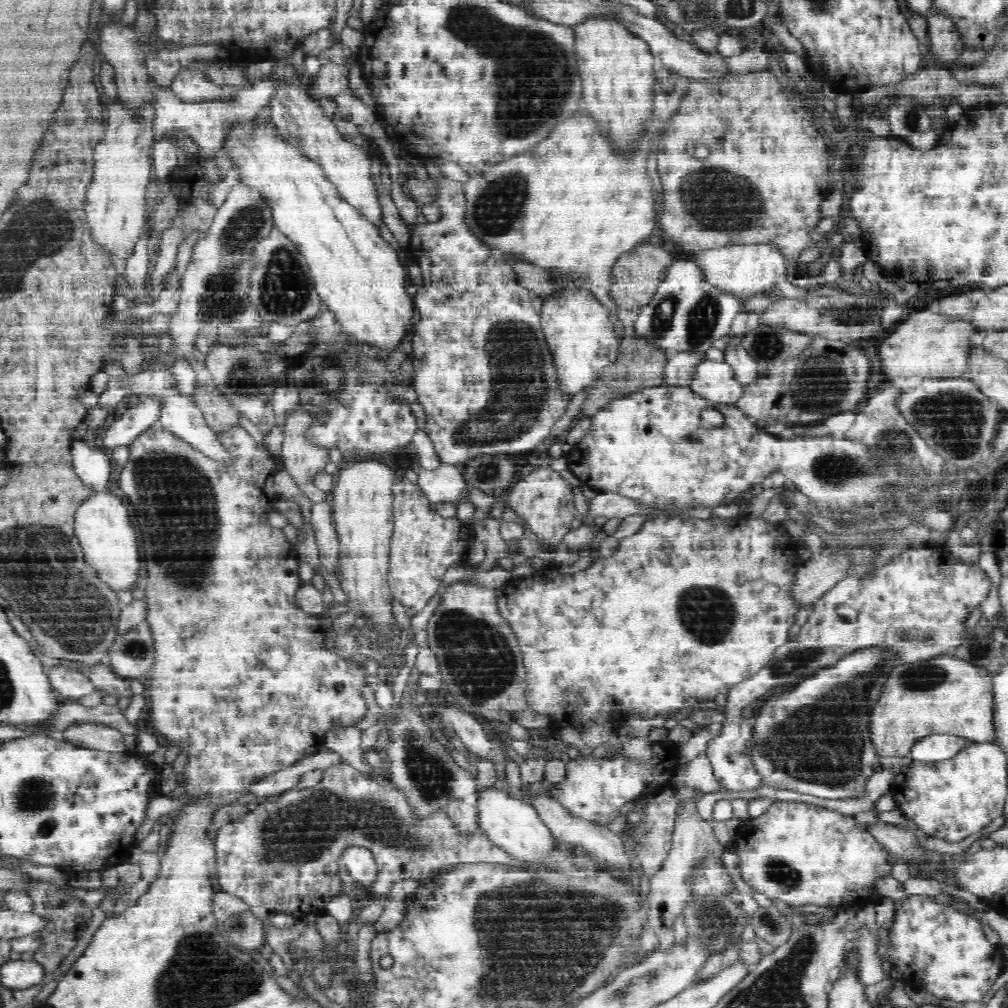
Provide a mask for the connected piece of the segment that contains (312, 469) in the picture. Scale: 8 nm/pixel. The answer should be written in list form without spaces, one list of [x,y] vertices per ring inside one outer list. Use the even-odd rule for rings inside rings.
[[[292,413],[287,415],[285,427],[283,429],[282,451],[280,452],[283,460],[283,469],[286,474],[294,480],[294,484],[304,492],[304,498],[312,503],[322,502],[326,500],[325,492],[315,485],[318,474],[325,472],[326,464],[330,461],[329,453],[324,449],[314,448],[310,445],[310,441],[306,441],[306,437],[302,437],[302,430],[306,424],[310,422],[310,413]]]

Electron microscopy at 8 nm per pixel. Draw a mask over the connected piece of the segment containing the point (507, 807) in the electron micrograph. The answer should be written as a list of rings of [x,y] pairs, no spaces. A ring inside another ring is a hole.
[[[488,786],[477,791],[477,824],[493,839],[494,844],[508,850],[518,860],[540,862],[550,857],[550,848],[555,846],[556,841],[530,803],[522,801],[518,796],[510,796],[504,788]]]

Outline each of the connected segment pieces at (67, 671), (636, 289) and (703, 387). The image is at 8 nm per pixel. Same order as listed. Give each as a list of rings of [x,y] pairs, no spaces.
[[[60,666],[50,672],[51,687],[60,698],[79,699],[97,692],[97,688],[91,679],[70,667]]]
[[[648,240],[623,253],[613,270],[613,296],[619,308],[638,312],[646,306],[664,281],[667,270],[676,264],[678,257],[678,251],[672,246],[654,246]]]
[[[703,357],[694,364],[688,388],[712,404],[734,405],[744,387],[734,378],[732,367],[726,361],[718,362]]]

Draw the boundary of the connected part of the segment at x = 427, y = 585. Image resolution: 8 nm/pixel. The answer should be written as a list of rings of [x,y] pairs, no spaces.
[[[406,475],[395,478],[391,486],[393,534],[389,548],[388,580],[393,591],[393,597],[402,604],[407,616],[414,618],[423,608],[430,604],[430,600],[444,589],[442,579],[454,566],[468,565],[468,550],[470,544],[476,540],[474,525],[466,525],[458,517],[444,518],[436,509],[432,501],[423,493],[420,485],[410,482]]]

